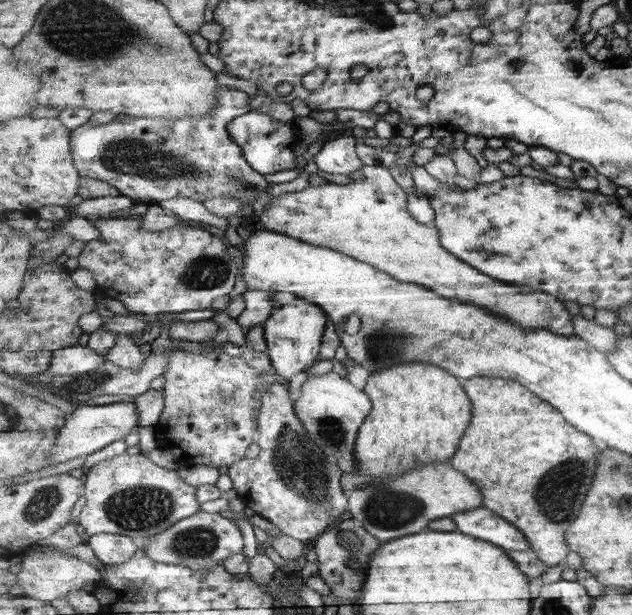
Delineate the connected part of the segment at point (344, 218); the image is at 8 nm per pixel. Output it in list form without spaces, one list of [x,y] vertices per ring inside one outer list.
[[[363,166],[362,180],[350,184],[309,185],[300,192],[283,193],[265,206],[259,219],[265,229],[314,245],[332,248],[355,260],[375,265],[397,280],[425,285],[448,300],[471,300],[533,331],[551,329],[563,336],[577,335],[573,316],[555,296],[525,286],[511,286],[479,272],[443,246],[435,224],[417,222],[407,210],[407,192],[385,166]]]

